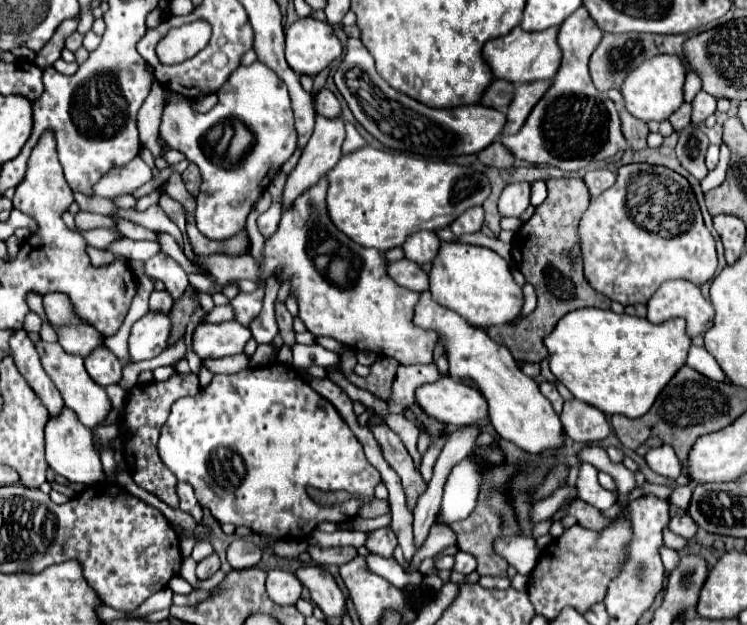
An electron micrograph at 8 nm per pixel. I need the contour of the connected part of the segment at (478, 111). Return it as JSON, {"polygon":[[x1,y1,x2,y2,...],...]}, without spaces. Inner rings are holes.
{"polygon":[[347,39,347,53,335,73,335,85,355,119,385,147,423,159,445,161,463,153,479,153,501,135,505,115,483,105,461,105,451,109,427,107,421,101,393,89,377,71,371,53,361,39]]}

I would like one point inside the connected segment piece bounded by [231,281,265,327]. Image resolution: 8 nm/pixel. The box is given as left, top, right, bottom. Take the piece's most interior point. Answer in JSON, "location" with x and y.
{"location":[247,305]}

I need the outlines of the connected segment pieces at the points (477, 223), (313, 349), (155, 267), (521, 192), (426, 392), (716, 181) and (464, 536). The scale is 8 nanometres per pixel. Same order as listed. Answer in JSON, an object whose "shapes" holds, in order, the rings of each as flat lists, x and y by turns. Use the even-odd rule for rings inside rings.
{"shapes":[[[483,207,469,209,467,213,463,213,463,217,459,217,459,221,451,223,451,231,455,233,455,237,461,237,465,233,481,231,481,225,483,225]],[[295,345,293,347,293,367,303,371,311,365,319,365,319,367,339,365,339,355,333,351,327,351,321,345]],[[159,251,155,257,145,261,145,271,147,271,147,275,161,279,165,283,167,291,173,295,173,299,181,297,189,285,187,273,183,271,183,267,173,257,165,255,163,251]],[[511,183,503,189,499,197,499,213,503,217,519,217,527,207,531,199,531,183]],[[451,377,421,385,415,391,415,399,429,417,443,423,463,427,489,419,487,401,479,393,479,389,469,387]],[[723,145,723,147,721,147,721,157,719,157,717,167,715,167,713,171,709,171,709,173,707,173,707,177,701,181,703,191,709,191,709,189,719,187,719,185,723,183,725,173,727,173,727,165,729,165,729,149]],[[507,465,489,469,487,477,485,477,485,483,483,483,483,489,479,493,479,505,475,507,475,513,471,513,471,517,467,517,463,521,457,521,455,525,449,525,457,533,457,537,459,537,459,549,477,557,477,561,479,561,479,575,493,575,493,577,497,577,497,575,503,575,507,571,507,567,509,567,491,549,491,541,497,535,517,533,519,531,515,515,513,515,513,509,509,507,507,497,505,497,505,483,507,483,507,477,509,477,511,471,513,469,507,467]]]}

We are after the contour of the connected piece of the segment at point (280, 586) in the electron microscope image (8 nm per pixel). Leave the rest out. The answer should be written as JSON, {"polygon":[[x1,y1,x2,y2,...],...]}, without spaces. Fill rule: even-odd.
{"polygon":[[267,571,267,593,279,605,293,605,301,597,301,583,291,571]]}

